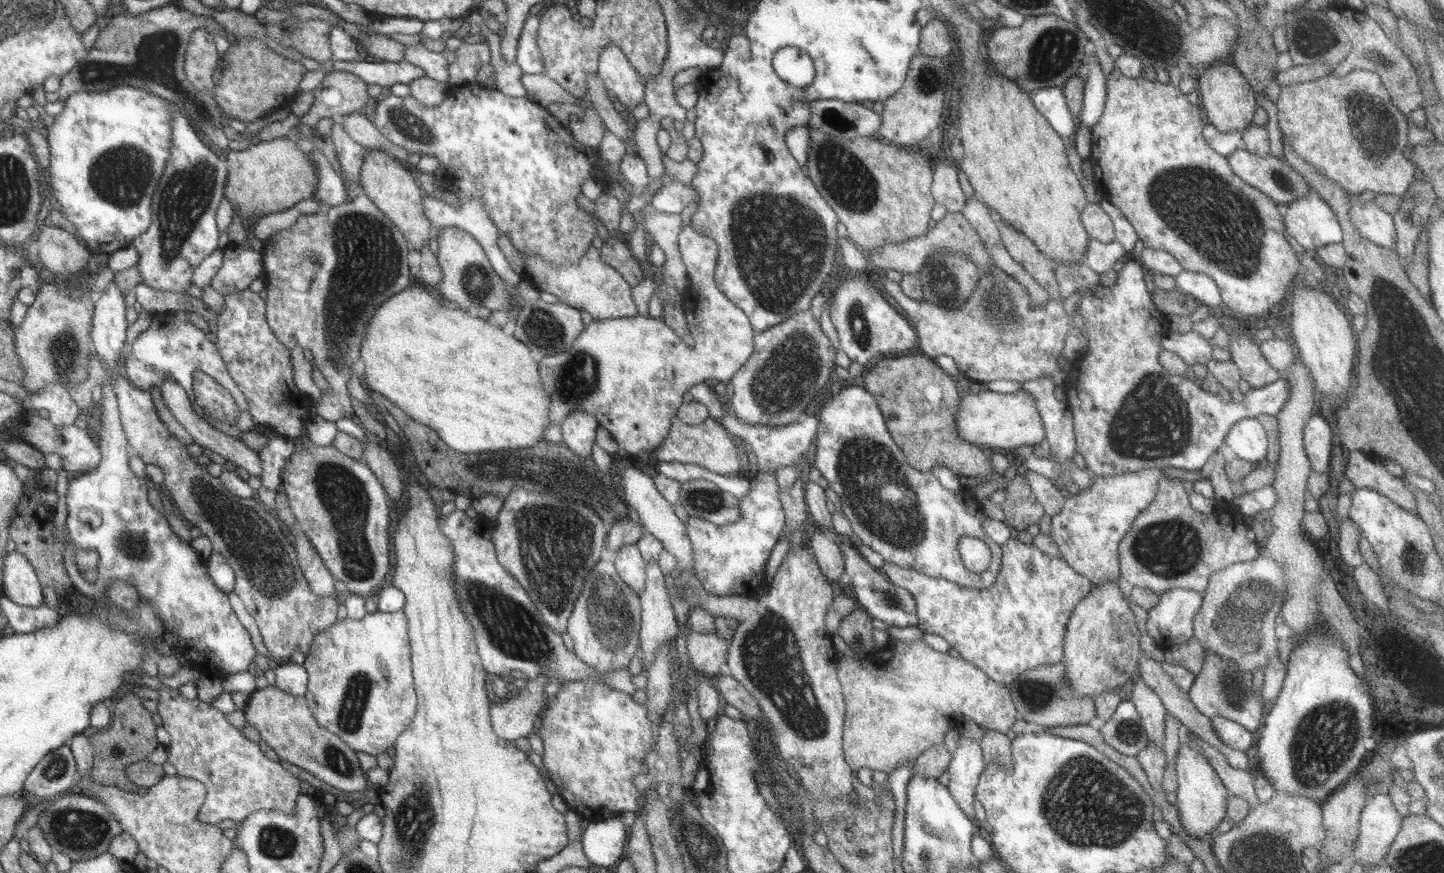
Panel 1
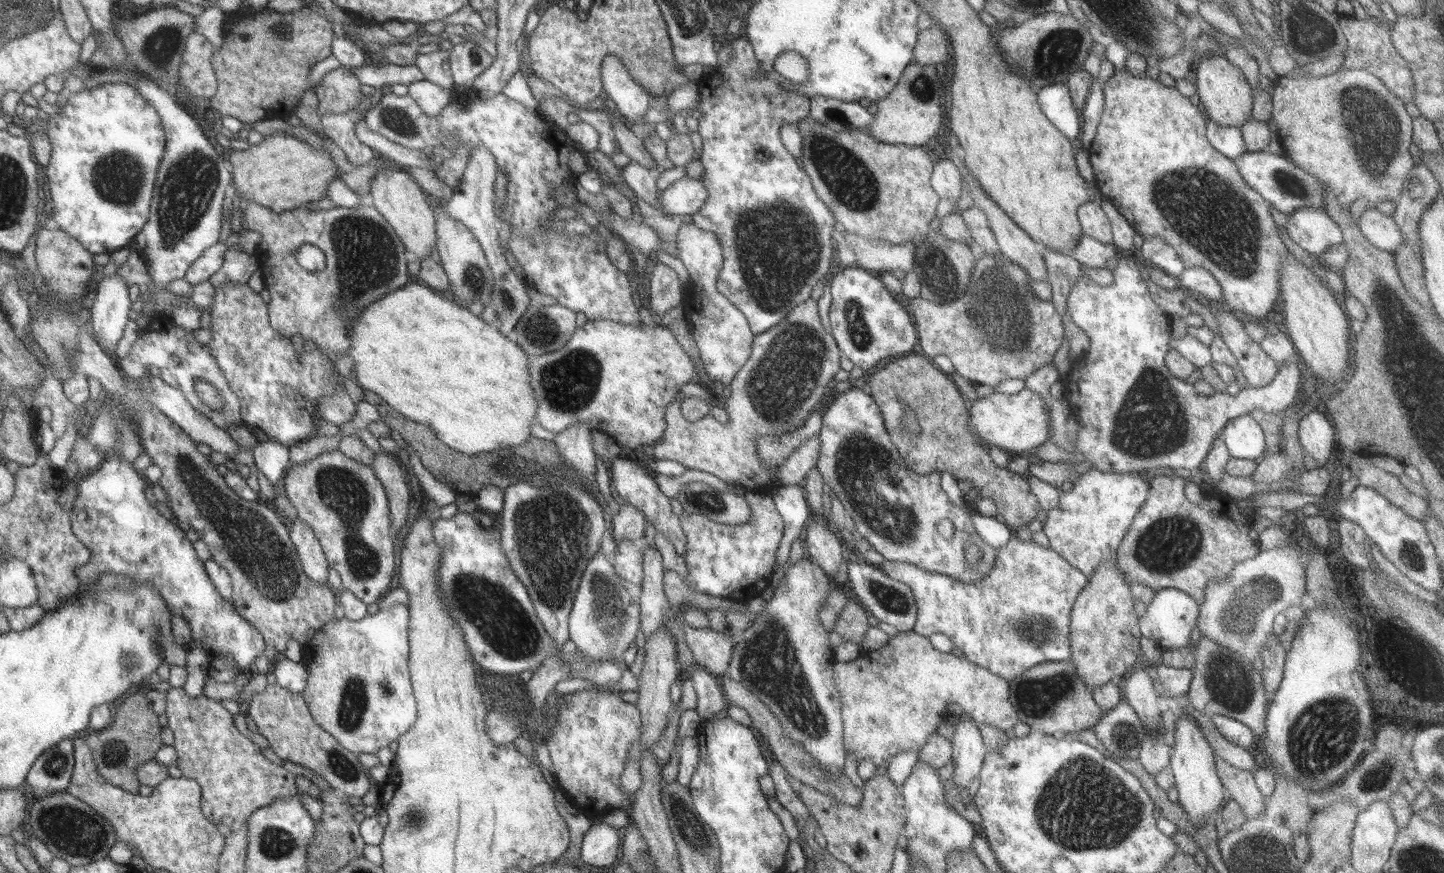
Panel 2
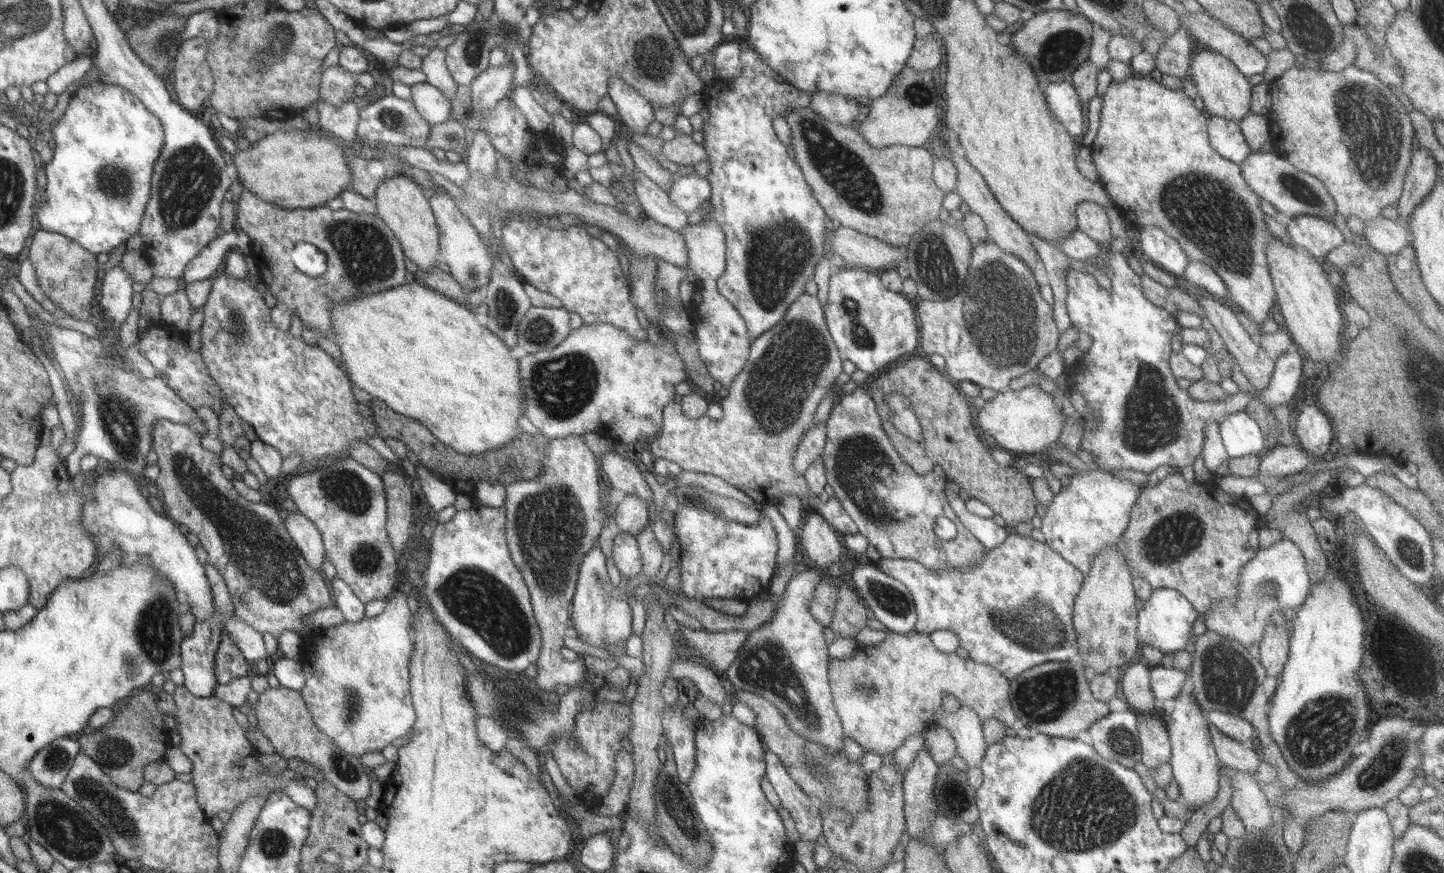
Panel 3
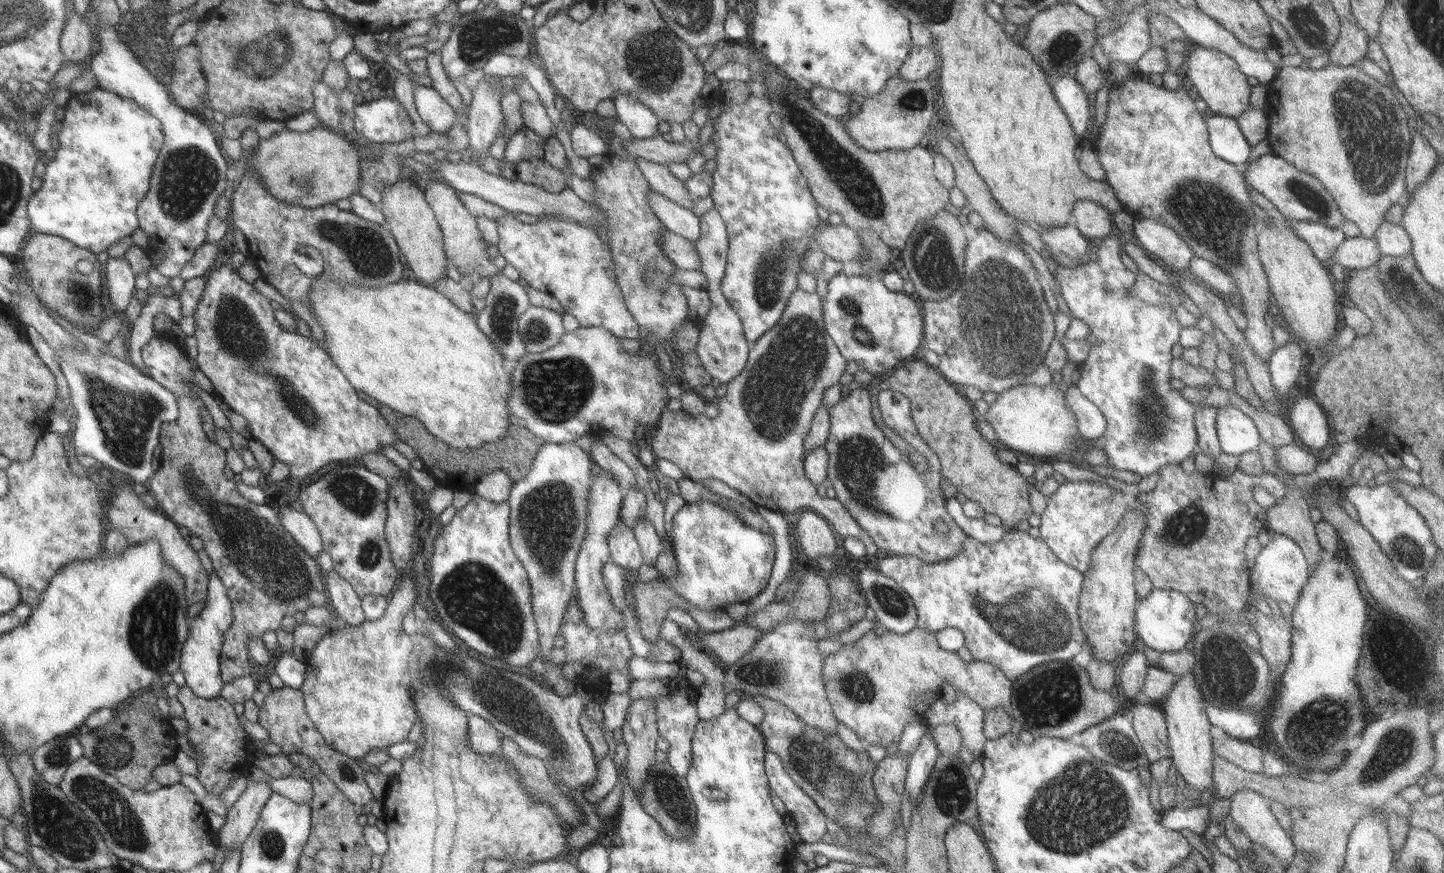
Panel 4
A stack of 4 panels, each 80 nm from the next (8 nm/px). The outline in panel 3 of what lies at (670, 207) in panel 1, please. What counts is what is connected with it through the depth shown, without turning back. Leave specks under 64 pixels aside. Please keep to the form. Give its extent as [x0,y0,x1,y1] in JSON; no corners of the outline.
[667,173,711,215]

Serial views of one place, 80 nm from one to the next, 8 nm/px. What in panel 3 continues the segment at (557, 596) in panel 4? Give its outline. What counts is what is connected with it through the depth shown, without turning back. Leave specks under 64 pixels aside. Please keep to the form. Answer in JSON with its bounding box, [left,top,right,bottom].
[503,435,600,695]

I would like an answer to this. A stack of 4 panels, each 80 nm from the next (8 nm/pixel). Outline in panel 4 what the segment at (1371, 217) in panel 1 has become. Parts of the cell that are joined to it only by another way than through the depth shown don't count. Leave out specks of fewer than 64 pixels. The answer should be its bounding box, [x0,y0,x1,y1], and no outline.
[1373,221,1412,257]

